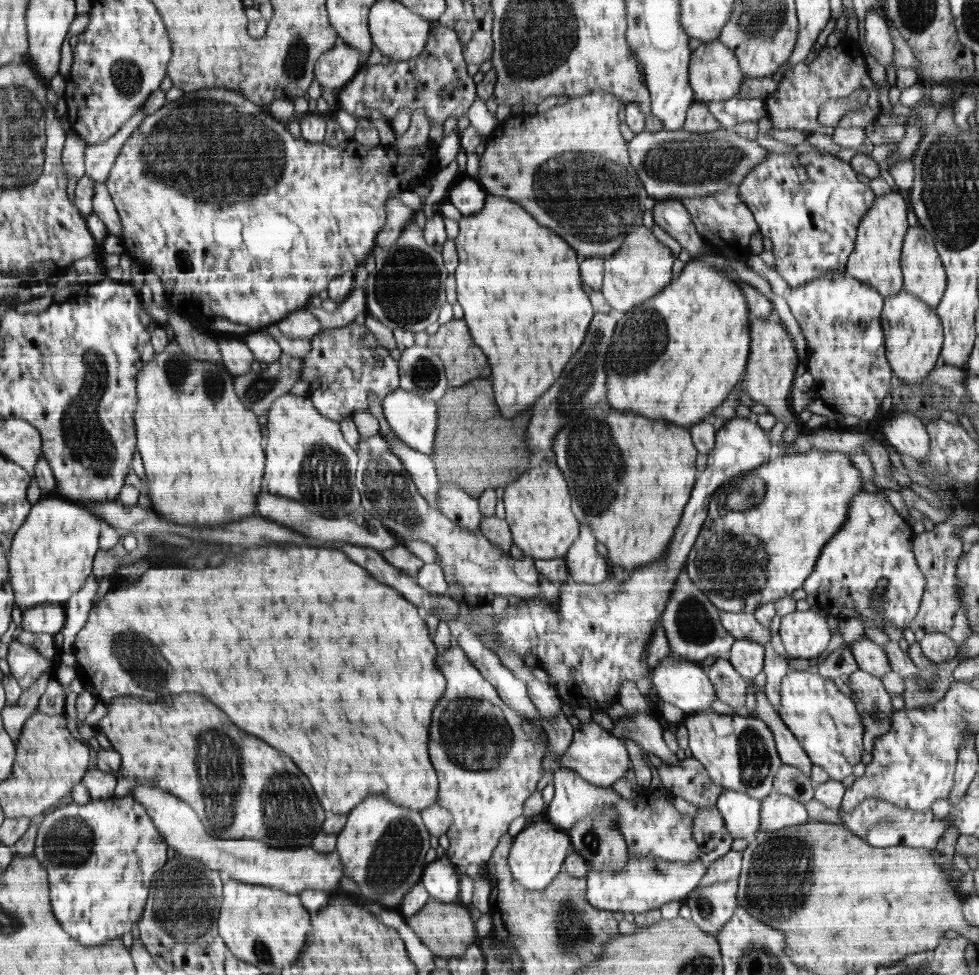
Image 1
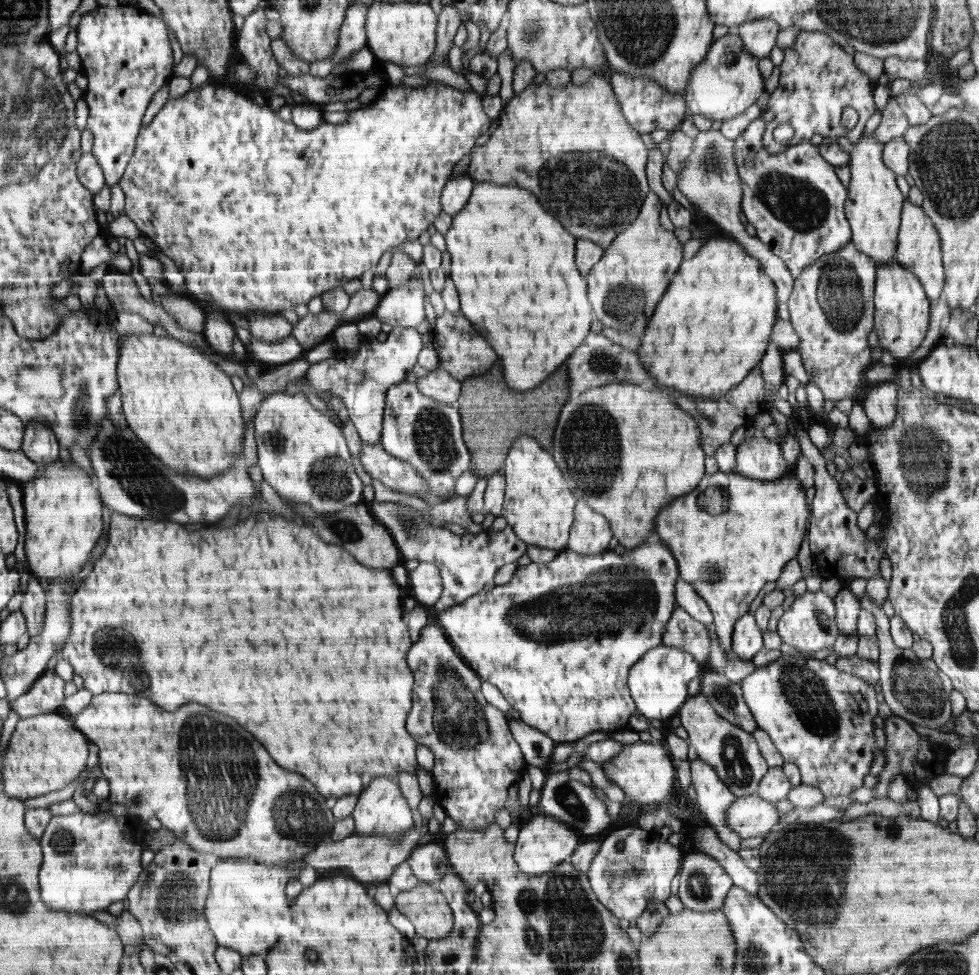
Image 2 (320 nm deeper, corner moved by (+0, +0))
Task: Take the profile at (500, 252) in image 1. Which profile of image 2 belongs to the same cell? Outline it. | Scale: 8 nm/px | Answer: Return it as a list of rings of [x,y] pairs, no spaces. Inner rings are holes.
[[[476,182],[466,206],[455,214],[445,234],[451,256],[451,279],[459,294],[460,312],[486,332],[488,344],[500,352],[504,378],[511,389],[527,392],[548,378],[590,332],[592,308],[586,298],[586,280],[574,264],[576,238],[548,214],[535,193],[516,185]]]

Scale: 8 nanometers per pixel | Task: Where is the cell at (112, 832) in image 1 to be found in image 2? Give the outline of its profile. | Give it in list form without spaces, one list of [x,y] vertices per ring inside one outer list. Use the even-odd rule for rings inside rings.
[[[101,810],[96,814],[85,814],[80,811],[74,814],[53,816],[40,838],[40,844],[43,848],[43,865],[42,870],[39,872],[39,885],[42,888],[42,899],[45,903],[55,911],[72,912],[92,917],[95,911],[107,911],[108,907],[114,904],[114,902],[124,900],[126,894],[130,894],[132,884],[138,880],[138,874],[142,872],[142,868],[140,868],[140,856],[142,856],[142,850],[144,850],[144,836],[138,836],[140,834],[140,822],[142,822],[140,819],[132,815],[125,815],[122,818],[120,816],[112,816]]]

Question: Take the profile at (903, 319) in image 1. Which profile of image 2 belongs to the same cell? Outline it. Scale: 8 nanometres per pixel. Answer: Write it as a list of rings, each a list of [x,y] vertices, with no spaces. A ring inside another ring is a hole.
[[[897,260],[883,265],[876,265],[877,271],[873,296],[875,323],[873,329],[876,330],[879,345],[891,352],[897,363],[900,363],[922,344],[922,340],[926,336],[931,311],[930,301],[922,283]]]

